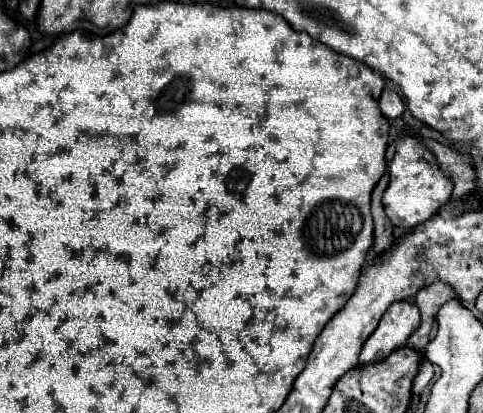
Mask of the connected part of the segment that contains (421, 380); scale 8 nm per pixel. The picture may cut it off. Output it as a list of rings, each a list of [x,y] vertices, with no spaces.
[[[423,359],[420,364],[418,374],[413,380],[412,392],[414,395],[420,395],[420,392],[426,388],[426,384],[432,380],[434,376],[433,365],[427,360]]]

